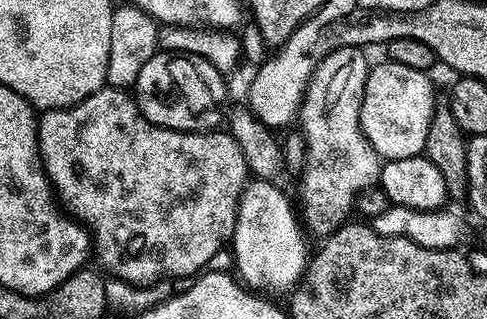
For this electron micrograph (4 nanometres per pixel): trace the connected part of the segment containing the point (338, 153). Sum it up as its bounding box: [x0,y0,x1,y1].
[297,46,381,236]

